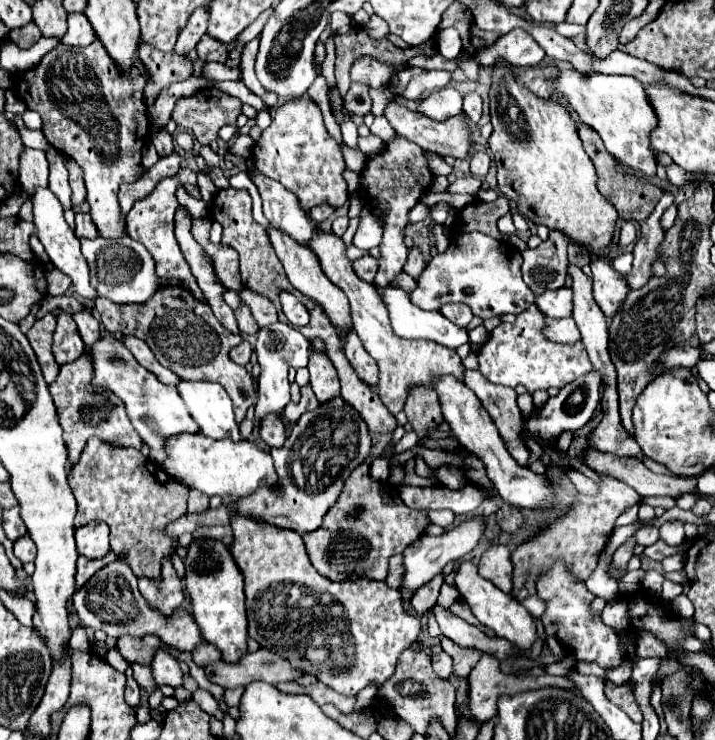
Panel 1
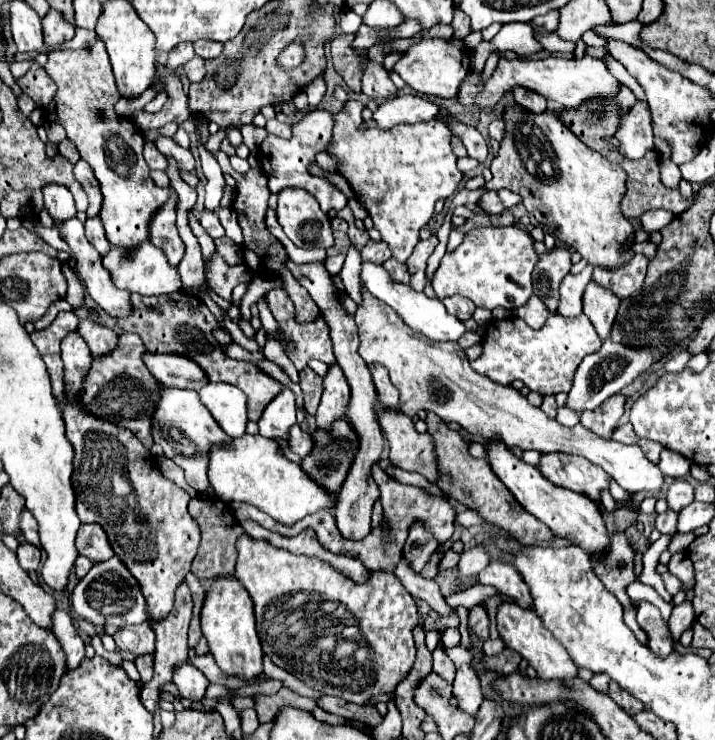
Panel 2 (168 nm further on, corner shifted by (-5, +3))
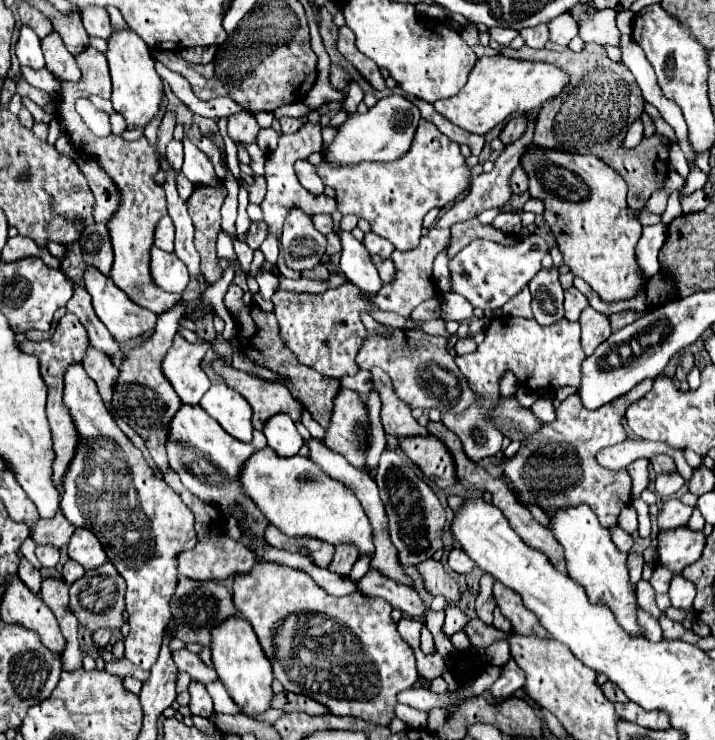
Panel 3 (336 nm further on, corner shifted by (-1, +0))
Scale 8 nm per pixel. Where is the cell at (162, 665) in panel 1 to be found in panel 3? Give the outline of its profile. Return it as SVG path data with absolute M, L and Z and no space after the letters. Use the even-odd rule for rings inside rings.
M191 681L189 685L189 695L191 695L191 701L189 701L189 709L193 715L201 715L201 717L209 717L213 713L213 701L205 689L203 683L199 681Z

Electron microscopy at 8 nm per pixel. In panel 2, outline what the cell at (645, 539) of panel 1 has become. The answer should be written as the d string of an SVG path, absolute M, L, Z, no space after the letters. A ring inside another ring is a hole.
M675 510L657 514L655 528L657 528L661 534L673 534L673 532L677 530L677 518L679 518L679 512L675 512Z

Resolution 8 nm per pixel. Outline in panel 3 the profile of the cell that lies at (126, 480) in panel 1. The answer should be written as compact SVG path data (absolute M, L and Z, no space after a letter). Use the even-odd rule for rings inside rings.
M81 363L65 371L63 405L69 407L79 443L63 477L61 511L75 527L85 527L99 537L107 559L127 581L131 629L125 637L125 657L141 669L151 669L171 619L169 599L177 587L179 553L197 545L193 513L163 479L155 477L141 451L117 427Z

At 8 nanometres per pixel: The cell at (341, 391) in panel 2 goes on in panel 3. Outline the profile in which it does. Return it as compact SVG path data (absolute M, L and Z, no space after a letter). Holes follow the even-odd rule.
M341 387L339 395L335 397L331 423L329 423L325 439L323 439L323 443L331 451L343 455L351 465L359 467L361 471L367 469L367 465L365 465L367 451L363 451L359 447L361 443L355 437L355 427L361 425L361 421L369 421L367 407L363 407L363 405L365 403L361 401L361 397L355 391Z

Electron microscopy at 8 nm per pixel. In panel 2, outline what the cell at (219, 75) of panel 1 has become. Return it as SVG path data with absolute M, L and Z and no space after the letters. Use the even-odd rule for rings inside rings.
M195 56L193 60L189 60L185 66L185 76L189 78L189 82L199 82L199 78L203 78L203 60L199 56Z

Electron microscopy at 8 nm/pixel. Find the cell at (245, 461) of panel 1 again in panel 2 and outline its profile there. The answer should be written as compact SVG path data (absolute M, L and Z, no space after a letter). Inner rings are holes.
M251 434L211 450L209 482L219 500L253 504L285 526L293 526L295 522L319 510L331 510L339 500L337 494L327 492L319 482L307 476L307 472L297 462L285 458L277 440Z

